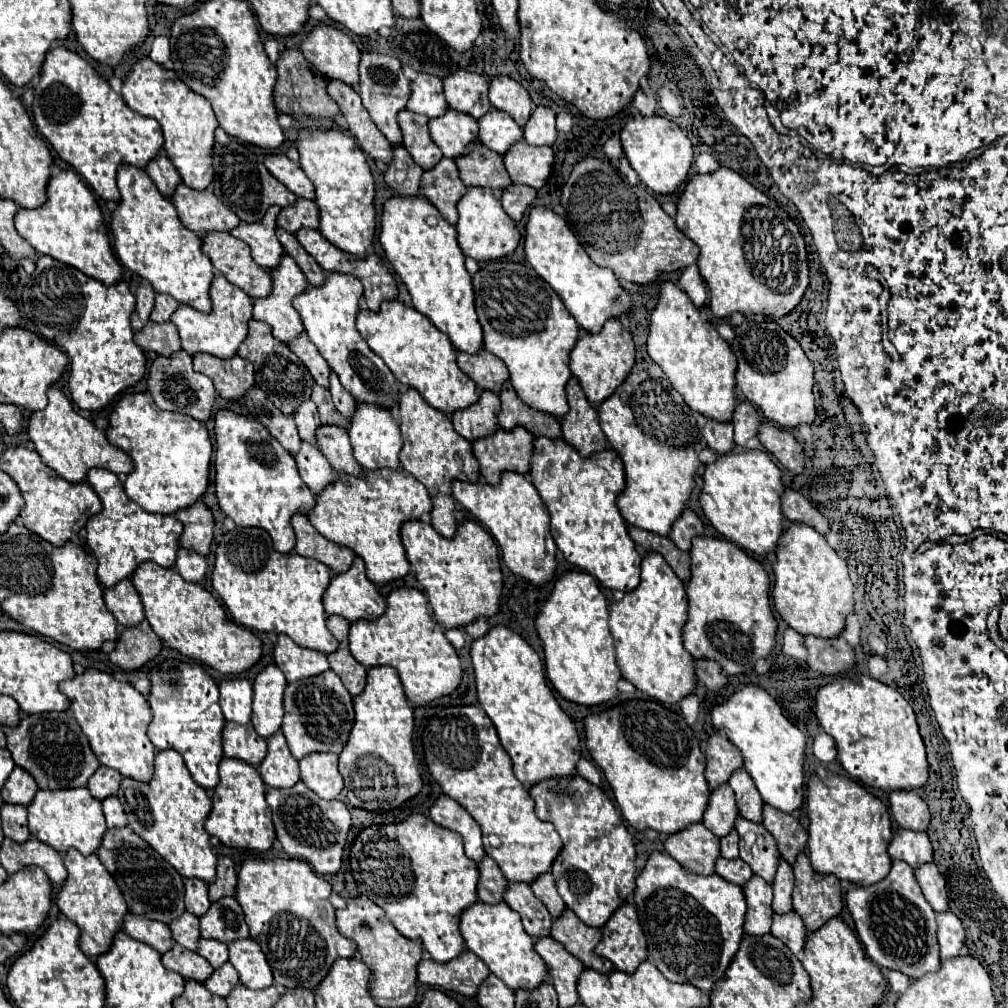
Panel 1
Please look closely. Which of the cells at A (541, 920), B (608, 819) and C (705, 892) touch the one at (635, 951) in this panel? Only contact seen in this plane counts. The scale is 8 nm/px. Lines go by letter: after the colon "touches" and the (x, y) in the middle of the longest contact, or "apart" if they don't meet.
A: apart
B: touches (613, 913)
C: touches (641, 928)

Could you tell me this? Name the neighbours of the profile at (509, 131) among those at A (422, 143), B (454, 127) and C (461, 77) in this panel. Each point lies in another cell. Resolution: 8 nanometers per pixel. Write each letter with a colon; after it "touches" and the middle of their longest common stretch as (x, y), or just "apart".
A: apart
B: touches (478, 131)
C: touches (484, 114)

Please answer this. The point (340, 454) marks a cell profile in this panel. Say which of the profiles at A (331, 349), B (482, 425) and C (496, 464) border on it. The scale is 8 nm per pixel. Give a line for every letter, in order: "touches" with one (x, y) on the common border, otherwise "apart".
A: apart
B: apart
C: apart

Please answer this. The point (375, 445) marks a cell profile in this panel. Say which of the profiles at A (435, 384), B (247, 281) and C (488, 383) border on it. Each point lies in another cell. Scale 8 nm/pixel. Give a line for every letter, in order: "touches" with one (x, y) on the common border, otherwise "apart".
A: apart
B: apart
C: apart

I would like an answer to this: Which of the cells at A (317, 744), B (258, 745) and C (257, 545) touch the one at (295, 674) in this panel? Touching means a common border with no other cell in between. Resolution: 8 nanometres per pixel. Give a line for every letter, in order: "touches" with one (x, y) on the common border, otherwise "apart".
A: touches (308, 677)
B: apart
C: touches (300, 645)

